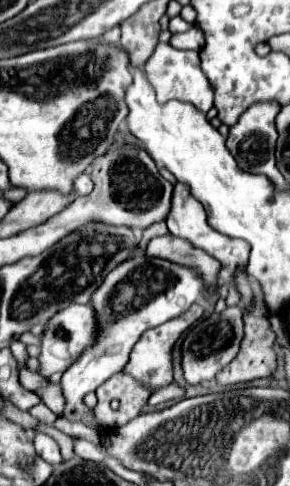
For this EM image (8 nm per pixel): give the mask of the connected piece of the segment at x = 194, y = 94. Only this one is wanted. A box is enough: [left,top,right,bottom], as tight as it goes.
[145,43,215,113]

